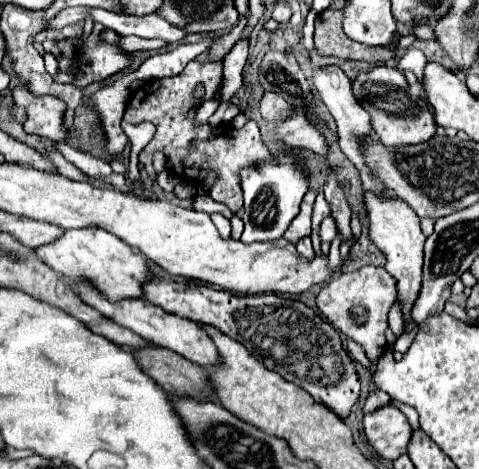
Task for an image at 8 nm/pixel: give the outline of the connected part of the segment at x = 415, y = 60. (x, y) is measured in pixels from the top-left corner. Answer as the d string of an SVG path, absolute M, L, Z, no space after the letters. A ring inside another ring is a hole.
M408 48L408 50L400 56L396 68L398 68L398 70L412 70L412 72L418 76L418 80L424 82L424 66L426 66L426 62L428 62L428 60L426 60L426 56L424 56L420 50Z

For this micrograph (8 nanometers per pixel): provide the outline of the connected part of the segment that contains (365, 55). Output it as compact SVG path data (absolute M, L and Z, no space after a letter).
M324 10L315 22L314 44L320 56L336 56L346 60L366 60L366 62L388 62L396 56L390 46L366 46L350 40L342 30L344 12Z

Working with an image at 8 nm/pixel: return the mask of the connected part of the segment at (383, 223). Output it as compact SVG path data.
M364 192L364 202L368 208L370 220L370 238L386 256L386 270L396 278L396 300L400 302L400 312L404 318L404 332L412 332L416 324L412 324L412 304L420 294L422 280L422 260L424 260L424 234L420 230L418 214L400 198L378 198L372 192Z

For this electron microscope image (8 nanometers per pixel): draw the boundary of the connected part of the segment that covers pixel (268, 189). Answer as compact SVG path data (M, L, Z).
M276 144L278 148L270 148L272 160L264 164L250 164L240 170L240 186L244 192L244 234L242 242L266 242L280 238L294 216L300 212L300 202L310 186L308 168L296 156L294 150L284 148L284 144Z

